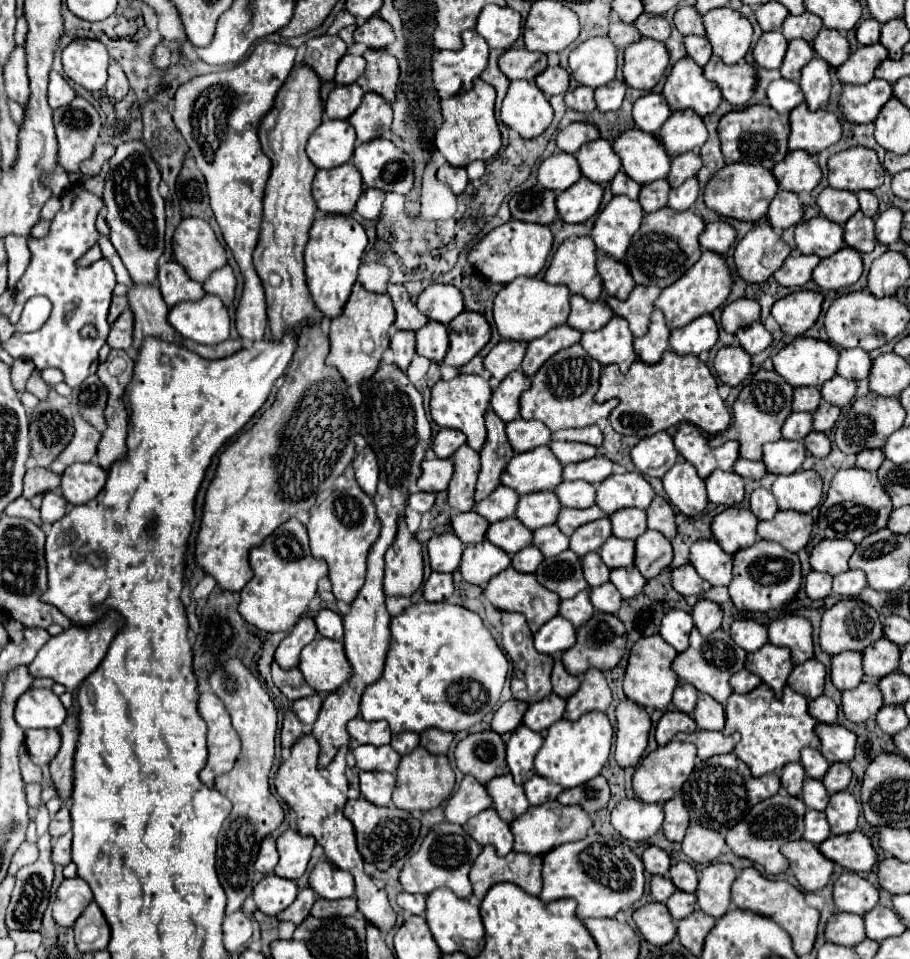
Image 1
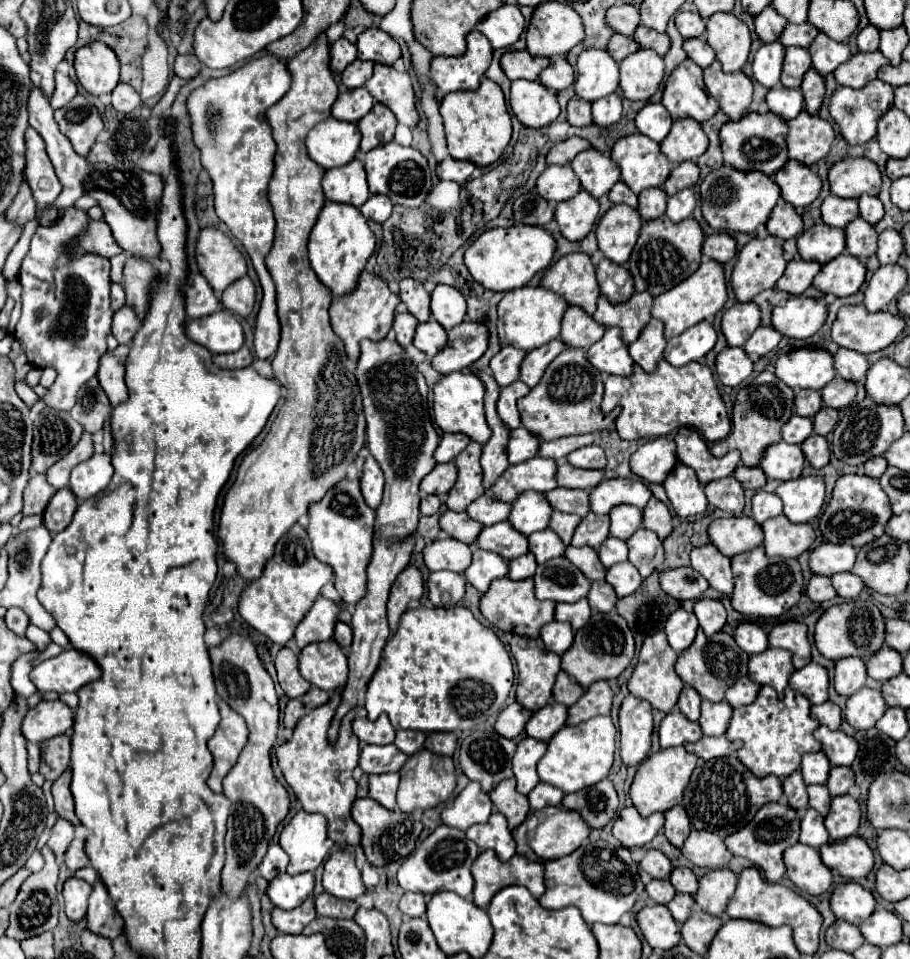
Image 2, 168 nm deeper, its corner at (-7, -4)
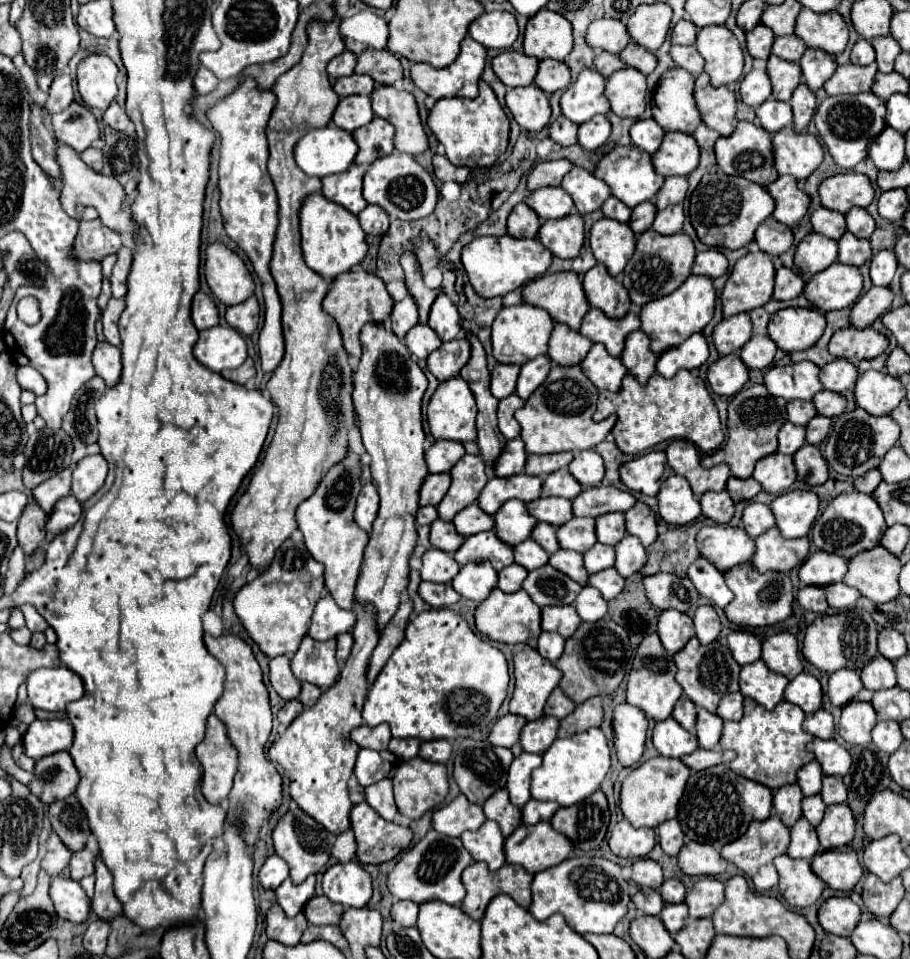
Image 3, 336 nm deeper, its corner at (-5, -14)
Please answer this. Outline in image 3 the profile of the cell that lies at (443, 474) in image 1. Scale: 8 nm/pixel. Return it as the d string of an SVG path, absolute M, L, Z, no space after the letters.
M445 472L425 476L425 480L421 484L421 490L419 490L419 496L421 496L419 504L421 506L427 506L427 504L437 506L443 500L443 496L447 494L449 486L451 486L451 476L445 474Z

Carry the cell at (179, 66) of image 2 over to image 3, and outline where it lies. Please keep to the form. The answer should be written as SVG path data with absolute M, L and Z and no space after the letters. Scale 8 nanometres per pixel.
M201 66L201 68L197 70L197 76L195 76L195 80L193 80L197 94L209 94L209 92L213 92L213 90L217 88L217 82L219 82L219 80L215 78L215 74L209 72L205 66Z

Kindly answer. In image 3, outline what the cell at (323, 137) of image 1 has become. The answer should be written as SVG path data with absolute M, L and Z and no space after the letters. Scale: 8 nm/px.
M335 124L309 130L295 144L295 162L309 176L329 176L345 172L357 154L353 136Z

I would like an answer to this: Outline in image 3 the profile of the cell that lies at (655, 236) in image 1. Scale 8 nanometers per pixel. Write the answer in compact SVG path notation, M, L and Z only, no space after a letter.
M647 230L637 236L637 246L633 258L627 262L625 272L623 272L623 286L627 288L631 302L637 306L643 306L651 300L663 298L677 290L689 276L691 276L691 266L695 260L695 246L693 240L679 232L671 236L663 236L655 230Z

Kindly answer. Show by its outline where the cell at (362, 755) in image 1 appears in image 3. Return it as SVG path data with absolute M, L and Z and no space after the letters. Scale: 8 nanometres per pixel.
M361 748L355 762L355 778L361 786L369 786L383 778L391 778L397 764L399 764L399 758L389 750L377 752L377 750Z

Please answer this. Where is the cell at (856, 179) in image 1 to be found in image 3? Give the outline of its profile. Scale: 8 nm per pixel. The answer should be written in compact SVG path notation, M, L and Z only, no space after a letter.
M847 172L825 178L819 186L819 198L823 208L845 214L853 206L867 208L873 201L874 189L865 174Z

